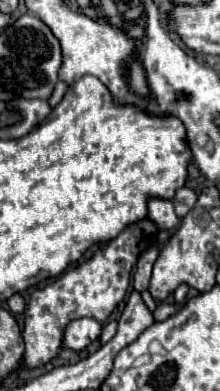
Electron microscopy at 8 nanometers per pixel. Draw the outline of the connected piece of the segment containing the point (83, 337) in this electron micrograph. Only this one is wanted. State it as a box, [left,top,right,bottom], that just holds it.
[63,317,103,351]

